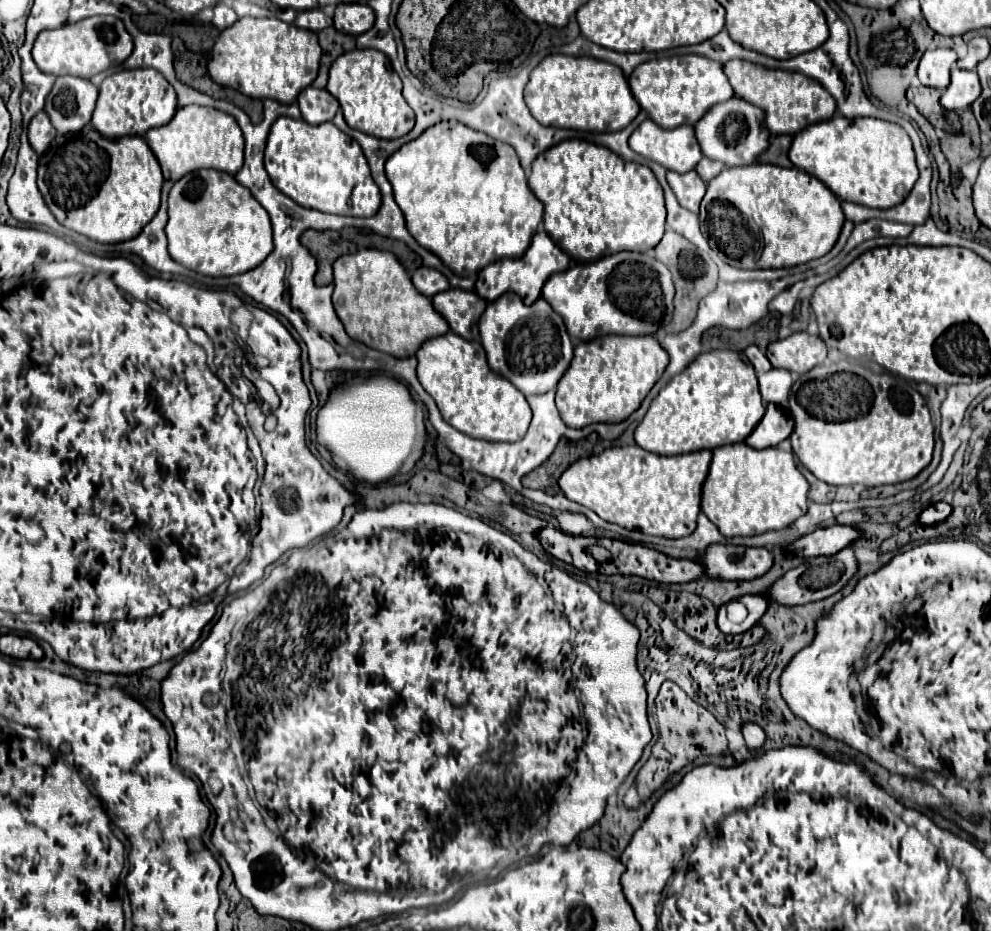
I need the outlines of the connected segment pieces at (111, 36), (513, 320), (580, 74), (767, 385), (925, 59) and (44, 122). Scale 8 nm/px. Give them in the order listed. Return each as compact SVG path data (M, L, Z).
M111 15L87 17L77 23L65 23L59 29L41 31L33 45L33 59L37 67L53 75L75 75L89 79L107 67L121 65L133 51L133 37L127 33L121 19Z
M515 293L501 295L487 305L487 311L479 321L479 333L481 345L487 351L489 367L509 379L523 395L555 389L573 359L573 343L567 327L543 297L533 305L525 305Z
M563 53L547 55L533 69L525 87L525 103L531 115L543 125L583 131L617 131L619 127L627 127L641 109L619 67L593 57Z
M771 369L767 373L759 373L759 387L765 403L775 403L775 405L787 405L787 397L791 391L791 373L785 369Z
M933 49L925 51L919 61L919 81L927 87L945 89L949 83L949 69L957 61L957 53L953 49Z
M41 111L29 123L29 143L41 155L49 147L49 143L53 141L53 137L55 137L55 127L51 125L47 113Z

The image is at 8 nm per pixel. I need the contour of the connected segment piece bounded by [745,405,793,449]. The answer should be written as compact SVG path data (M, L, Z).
M767 405L763 419L759 421L759 425L753 429L753 433L745 439L745 443L753 449L765 449L765 447L775 447L777 443L781 443L783 439L787 439L793 431L793 419L789 423L787 415L775 407L775 405Z

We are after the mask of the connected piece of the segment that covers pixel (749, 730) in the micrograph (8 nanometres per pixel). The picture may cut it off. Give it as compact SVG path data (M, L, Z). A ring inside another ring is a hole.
M745 723L743 725L743 737L745 737L745 743L753 749L761 747L763 741L765 741L765 733L759 725L753 725L753 723Z

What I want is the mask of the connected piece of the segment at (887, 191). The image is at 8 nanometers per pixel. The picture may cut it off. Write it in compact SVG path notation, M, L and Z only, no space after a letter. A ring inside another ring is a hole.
M833 115L827 121L807 127L793 139L791 149L789 149L789 159L795 167L799 167L799 169L807 171L809 175L815 175L819 181L823 181L839 199L851 201L851 203L861 203L861 205L875 207L875 209L891 209L891 207L899 205L909 195L909 191L913 189L913 185L919 177L911 139L903 131L903 127L883 121L883 119L873 119L873 117L847 119L841 115Z

